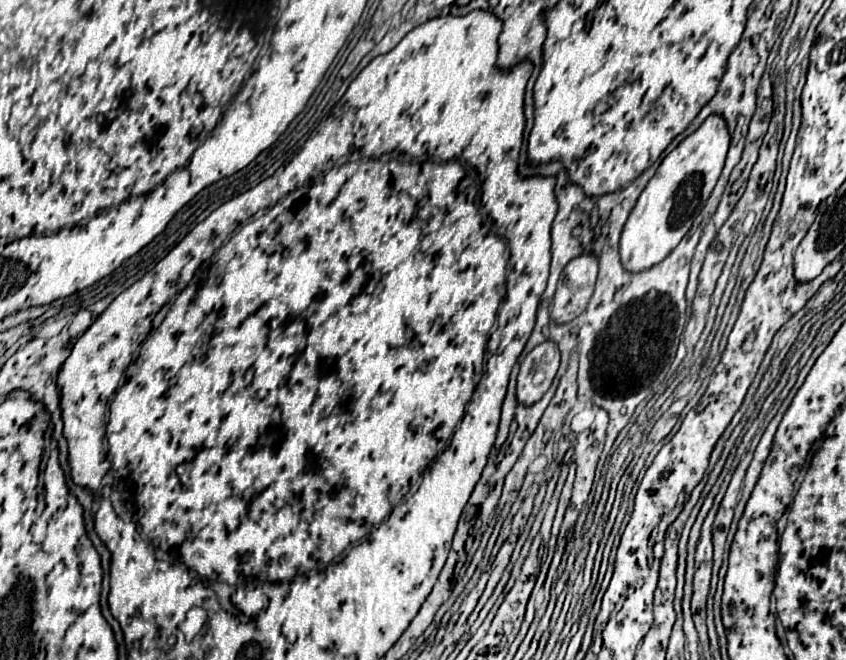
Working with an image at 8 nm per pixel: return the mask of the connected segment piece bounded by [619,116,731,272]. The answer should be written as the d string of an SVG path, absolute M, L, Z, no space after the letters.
M709 116L693 134L689 134L675 150L671 150L663 158L663 162L657 168L657 174L647 182L645 190L637 198L637 204L625 222L621 242L619 242L621 264L625 270L641 272L641 270L651 268L653 264L661 262L683 240L683 236L689 232L695 216L701 212L701 208L705 206L709 194L713 192L713 188L717 184L717 178L723 170L725 156L729 150L729 140L731 140L731 136L729 136L729 128L727 128L727 122L723 120L723 116Z

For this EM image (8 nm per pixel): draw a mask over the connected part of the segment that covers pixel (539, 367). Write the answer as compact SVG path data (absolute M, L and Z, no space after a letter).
M553 341L536 346L523 360L517 378L517 398L525 406L537 402L551 386L560 365L560 352Z

